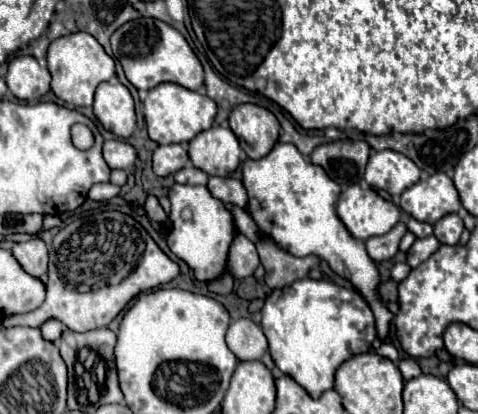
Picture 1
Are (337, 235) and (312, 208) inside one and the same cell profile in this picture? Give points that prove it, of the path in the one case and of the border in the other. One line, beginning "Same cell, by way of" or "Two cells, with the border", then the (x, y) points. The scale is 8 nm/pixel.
Same cell, by way of (323, 222)

